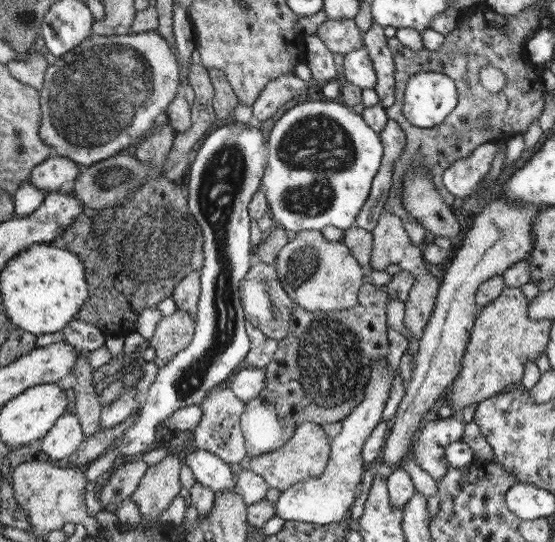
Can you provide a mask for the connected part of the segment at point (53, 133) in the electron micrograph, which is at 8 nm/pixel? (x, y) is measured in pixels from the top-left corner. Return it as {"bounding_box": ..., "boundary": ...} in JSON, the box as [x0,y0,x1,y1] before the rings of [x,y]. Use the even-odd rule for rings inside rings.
{"bounding_box":[40,31,180,167],"boundary":[[[150,31],[150,33],[128,33],[128,35],[118,35],[118,37],[108,37],[108,35],[94,35],[94,37],[88,37],[84,43],[80,43],[78,47],[74,47],[72,51],[64,53],[60,59],[56,59],[54,65],[50,65],[46,69],[46,75],[44,75],[44,87],[40,89],[40,139],[44,145],[48,145],[50,149],[54,149],[54,155],[58,157],[66,157],[70,161],[74,161],[76,165],[80,167],[92,167],[92,165],[98,165],[100,161],[108,161],[108,157],[116,157],[118,153],[130,149],[134,143],[138,143],[144,133],[148,133],[150,129],[154,129],[156,125],[156,117],[164,115],[164,111],[168,109],[168,105],[174,101],[174,97],[180,93],[180,63],[176,61],[176,55],[172,51],[172,47],[168,45],[168,41],[164,37],[160,37],[158,31]]]}

